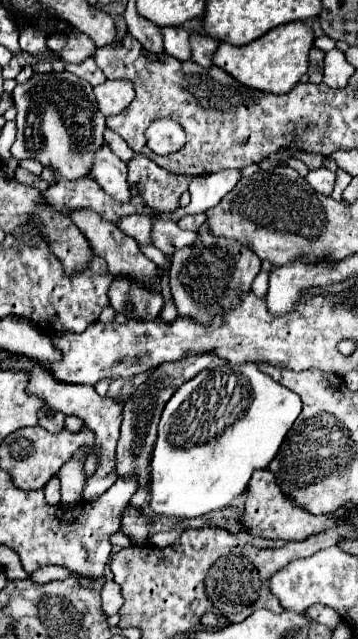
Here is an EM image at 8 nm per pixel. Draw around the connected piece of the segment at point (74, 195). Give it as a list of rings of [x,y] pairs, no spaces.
[[[87,175],[75,181],[57,181],[41,195],[59,213],[67,213],[69,209],[91,207],[97,213],[101,213],[101,217],[117,223],[127,215],[133,215],[133,213],[139,215],[145,211],[141,189],[137,185],[131,185],[129,193],[131,193],[131,199],[125,203],[119,203],[111,195],[107,195],[93,177]]]

